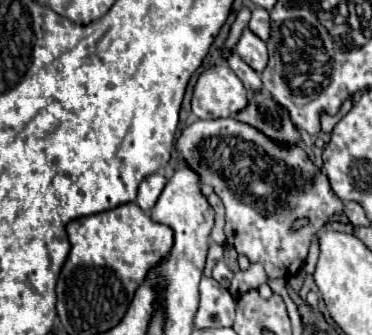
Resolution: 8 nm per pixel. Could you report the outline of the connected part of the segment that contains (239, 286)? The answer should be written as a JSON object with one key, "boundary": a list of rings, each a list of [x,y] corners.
{"boundary":[[[250,264],[250,268],[246,272],[238,272],[232,278],[232,284],[230,284],[228,290],[230,290],[232,296],[242,296],[242,292],[254,290],[254,288],[258,288],[264,282],[266,282],[264,268],[260,264]]]}

